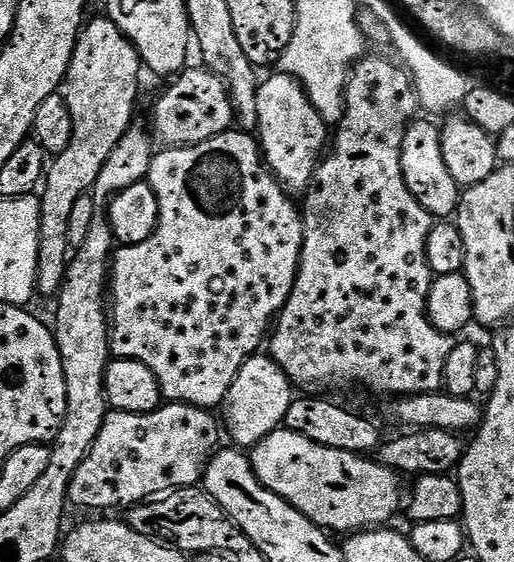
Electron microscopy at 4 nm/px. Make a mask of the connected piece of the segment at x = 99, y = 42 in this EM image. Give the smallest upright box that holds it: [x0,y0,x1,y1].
[37,18,144,298]

